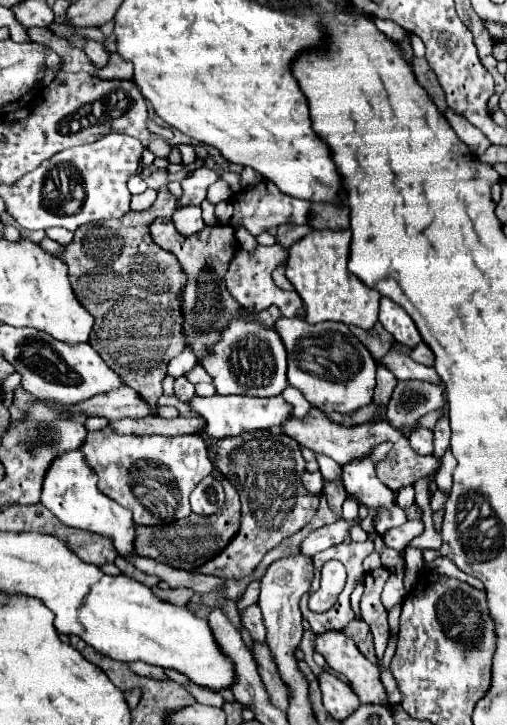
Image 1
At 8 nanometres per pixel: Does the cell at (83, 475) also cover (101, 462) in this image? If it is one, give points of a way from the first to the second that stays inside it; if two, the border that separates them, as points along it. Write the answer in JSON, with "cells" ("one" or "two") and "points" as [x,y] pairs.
{"cells":"two","points":[[82,447],[87,461],[98,475],[98,488],[106,496],[115,500],[115,503],[127,508],[128,511]]}

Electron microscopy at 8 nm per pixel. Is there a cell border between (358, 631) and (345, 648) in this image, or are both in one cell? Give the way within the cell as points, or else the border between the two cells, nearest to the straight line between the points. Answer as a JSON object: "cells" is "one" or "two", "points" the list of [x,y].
{"cells":"two","points":[[342,630],[348,638],[354,641],[358,650],[372,664],[379,665]]}

